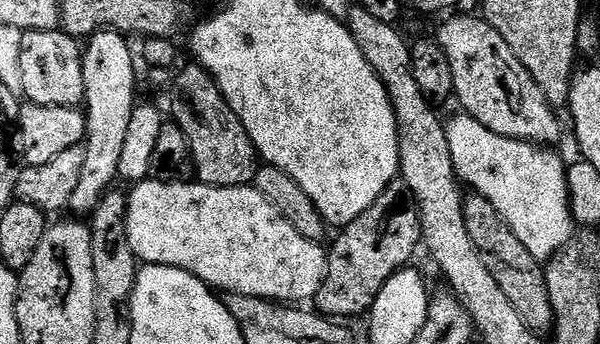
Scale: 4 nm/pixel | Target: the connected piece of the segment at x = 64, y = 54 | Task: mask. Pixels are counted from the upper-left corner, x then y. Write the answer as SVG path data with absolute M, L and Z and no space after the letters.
M61 29L25 32L20 45L20 78L24 81L22 95L36 105L81 108L86 97L82 52L79 40Z

